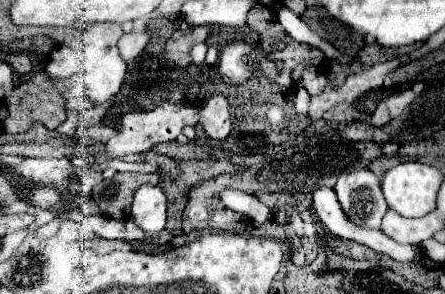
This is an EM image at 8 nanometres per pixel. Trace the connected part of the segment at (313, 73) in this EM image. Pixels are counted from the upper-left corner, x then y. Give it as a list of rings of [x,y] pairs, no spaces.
[[[310,65],[310,67],[304,71],[304,75],[302,75],[302,83],[304,83],[304,87],[306,87],[306,91],[308,91],[310,95],[322,93],[326,81],[328,81],[328,79],[326,79],[324,71],[320,71],[320,67],[314,67],[314,65]]]

